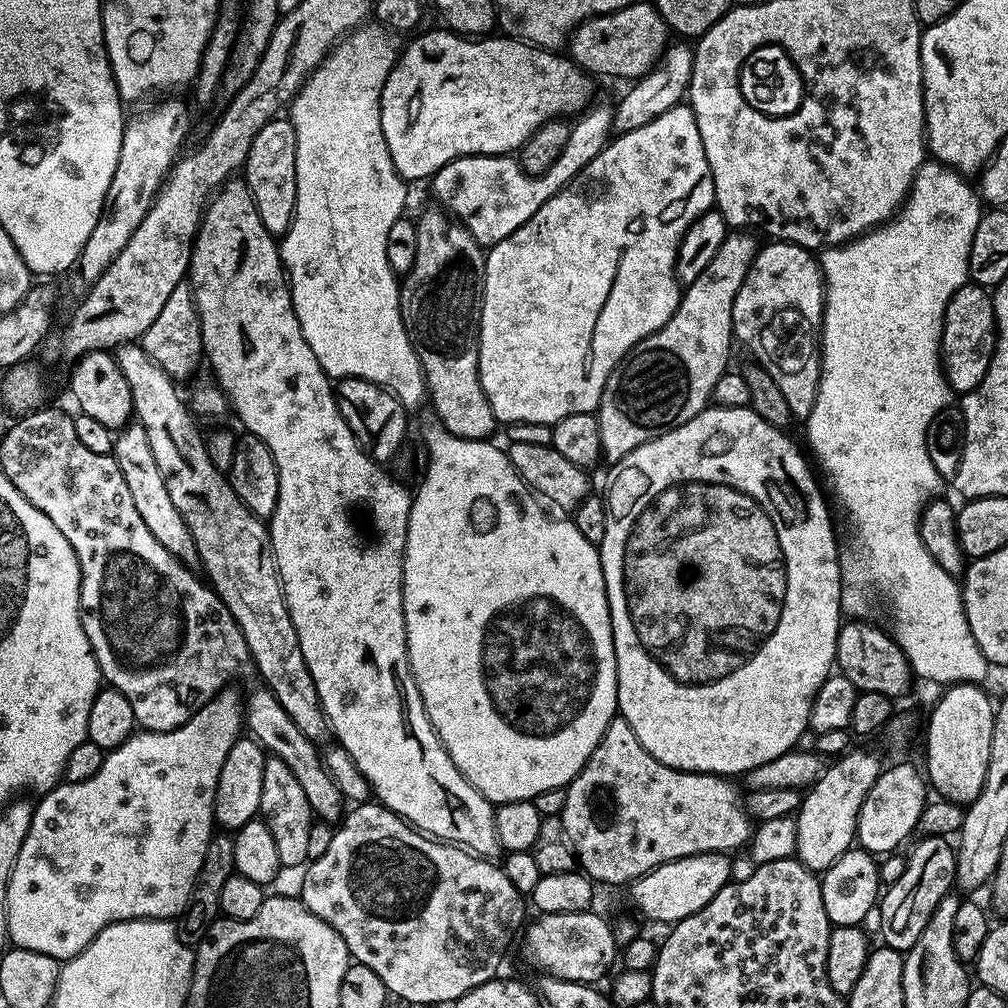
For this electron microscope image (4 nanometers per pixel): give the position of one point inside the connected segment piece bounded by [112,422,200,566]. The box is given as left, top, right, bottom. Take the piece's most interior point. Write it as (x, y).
(130, 446)

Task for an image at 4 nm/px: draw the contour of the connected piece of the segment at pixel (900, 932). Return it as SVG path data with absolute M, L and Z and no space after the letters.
M926 836L917 841L912 853L907 853L902 876L883 889L878 901L880 936L884 939L881 941L902 954L918 942L922 930L926 930L926 922L930 922L930 914L934 914L938 902L953 891L956 879L956 854L944 836Z

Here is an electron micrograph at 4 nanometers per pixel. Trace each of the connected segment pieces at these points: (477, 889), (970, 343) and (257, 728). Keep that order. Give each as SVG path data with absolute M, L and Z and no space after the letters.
M360 802L355 805L356 808L343 817L342 823L333 831L330 838L330 846L326 846L326 854L322 858L311 861L303 869L304 881L300 884L299 899L304 901L304 905L310 909L322 922L326 922L346 942L349 957L355 963L370 966L378 978L386 985L389 993L400 1000L405 1000L408 1004L448 1004L461 1000L470 990L482 986L487 980L497 979L500 963L504 960L504 955L508 952L508 947L512 944L512 939L521 931L524 920L524 904L526 908L525 897L506 878L503 867L491 859L478 856L475 852L442 840L434 840L423 832L417 832L411 824L394 814L389 808L384 807L379 802Z
M971 282L961 283L953 291L944 311L944 329L940 339L940 363L953 393L973 392L986 378L990 358L996 349L996 315L987 287Z
M260 686L260 689L252 697L250 695L247 697L246 724L249 729L252 727L251 735L260 741L265 753L286 762L286 766L292 771L294 778L298 778L312 807L313 817L324 822L336 822L345 815L345 798L338 790L334 778L330 778L328 767L324 765L321 749L313 740L306 738L306 734L302 734L302 730L298 730L298 726L294 726L294 718L290 718L290 714L286 714L286 710L282 710L278 698L273 692L269 692L267 687Z

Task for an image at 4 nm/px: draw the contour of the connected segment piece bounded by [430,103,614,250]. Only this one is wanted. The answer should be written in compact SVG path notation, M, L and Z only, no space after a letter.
M598 104L589 107L572 124L572 133L562 154L558 154L558 162L554 162L542 172L528 172L512 154L463 156L446 162L446 166L439 168L430 177L432 192L440 199L439 207L451 213L466 230L470 230L481 248L487 250L502 242L502 238L514 234L518 226L530 222L530 218L534 218L534 214L538 214L538 210L542 210L542 206L550 202L550 198L554 198L558 190L565 188L607 146L614 132L613 109L609 105L607 108L604 104Z

